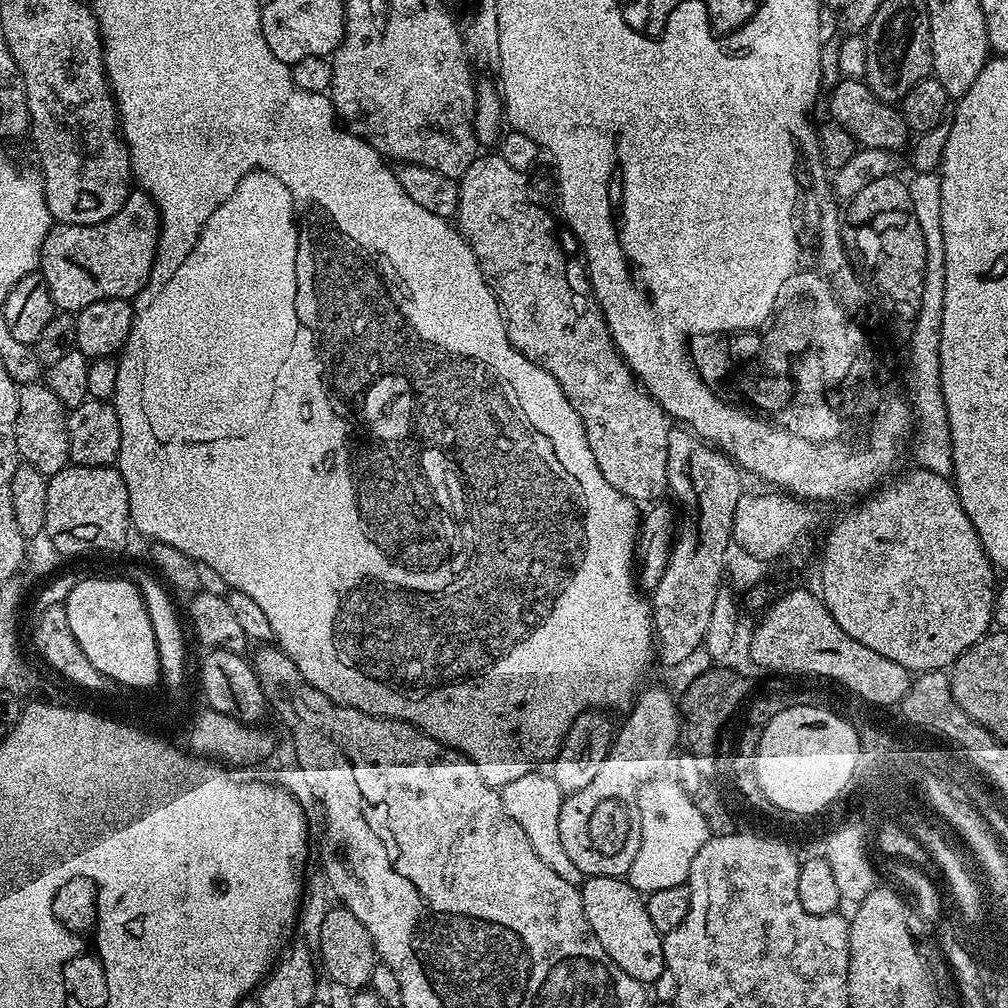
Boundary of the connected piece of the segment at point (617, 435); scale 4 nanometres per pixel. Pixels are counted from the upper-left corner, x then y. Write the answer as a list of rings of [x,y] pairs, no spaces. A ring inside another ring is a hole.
[[[493,154],[493,156],[477,155],[475,162],[468,167],[458,180],[460,193],[458,194],[458,210],[454,217],[455,227],[458,229],[459,235],[463,236],[464,243],[470,246],[486,282],[490,286],[490,290],[496,295],[496,301],[500,304],[500,310],[504,314],[506,334],[510,338],[512,347],[520,351],[527,360],[542,366],[542,370],[549,372],[558,382],[558,386],[562,386],[570,406],[574,406],[574,410],[586,430],[586,442],[590,446],[590,454],[594,454],[594,462],[598,462],[598,470],[602,470],[602,478],[606,478],[606,482],[610,482],[610,486],[614,486],[614,490],[618,490],[623,496],[629,496],[631,500],[637,502],[643,502],[643,500],[648,500],[647,502],[659,501],[663,497],[660,495],[665,495],[668,487],[668,443],[670,442],[670,430],[673,427],[670,423],[670,417],[667,412],[662,410],[662,406],[658,406],[658,402],[654,402],[654,398],[641,388],[640,381],[628,369],[628,363],[624,361],[622,354],[614,346],[614,342],[610,338],[610,330],[606,326],[606,318],[598,306],[596,296],[592,293],[592,284],[583,271],[575,272],[568,265],[568,256],[564,253],[559,238],[556,237],[556,224],[552,221],[551,214],[542,205],[535,204],[528,197],[527,179],[529,177],[525,173],[514,170],[513,166],[504,161],[499,154]]]

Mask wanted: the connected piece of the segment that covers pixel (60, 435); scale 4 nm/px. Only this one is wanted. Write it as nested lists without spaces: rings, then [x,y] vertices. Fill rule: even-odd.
[[[37,382],[35,384],[25,384],[18,391],[18,418],[16,419],[16,441],[23,463],[34,466],[43,476],[53,476],[58,474],[58,470],[68,467],[68,451],[70,442],[68,441],[68,412],[64,404],[58,402],[58,397],[54,395],[54,390],[50,390],[47,384]]]

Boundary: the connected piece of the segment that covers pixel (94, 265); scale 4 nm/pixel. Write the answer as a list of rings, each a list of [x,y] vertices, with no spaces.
[[[133,190],[124,205],[102,222],[53,223],[40,251],[38,271],[46,278],[57,309],[75,314],[94,302],[131,301],[150,278],[159,245],[160,212],[156,201],[143,190]]]

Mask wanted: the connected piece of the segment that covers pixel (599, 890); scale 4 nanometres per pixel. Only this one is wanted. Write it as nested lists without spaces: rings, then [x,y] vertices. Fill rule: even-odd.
[[[590,876],[579,885],[586,922],[594,930],[594,938],[602,942],[602,950],[614,958],[614,966],[626,970],[630,978],[645,986],[655,985],[664,967],[664,938],[650,922],[645,897],[627,879],[618,876]]]

